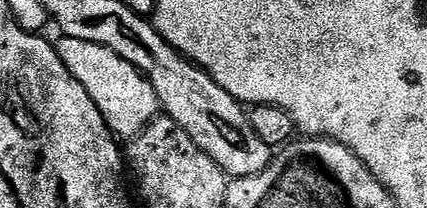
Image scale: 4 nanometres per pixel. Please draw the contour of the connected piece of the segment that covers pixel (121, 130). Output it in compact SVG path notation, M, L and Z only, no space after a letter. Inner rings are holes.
M64 36L59 39L56 42L58 55L66 60L66 66L72 76L84 84L96 108L100 108L108 128L119 139L129 140L136 137L142 129L159 117L158 97L152 84L135 66L128 64L128 60L116 56L112 48L104 48L95 42L75 42Z

